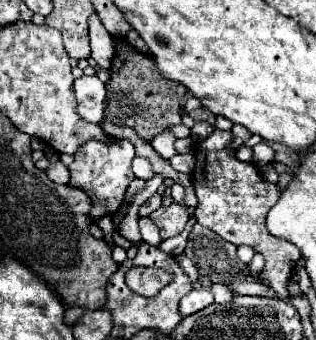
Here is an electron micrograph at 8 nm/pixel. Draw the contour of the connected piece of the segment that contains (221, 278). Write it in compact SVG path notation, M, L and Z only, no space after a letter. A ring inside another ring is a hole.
M195 224L191 234L189 234L189 242L185 246L185 256L193 260L193 264L197 266L199 274L209 278L209 282L219 282L219 284L225 284L229 286L229 290L237 296L243 296L243 294L249 294L249 296L265 296L265 298L277 298L277 294L273 294L273 290L269 290L261 278L263 278L263 272L259 274L253 274L253 270L249 268L249 264L241 262L237 258L237 246L223 240L219 234L213 234L213 230L207 230L203 228L201 224Z

